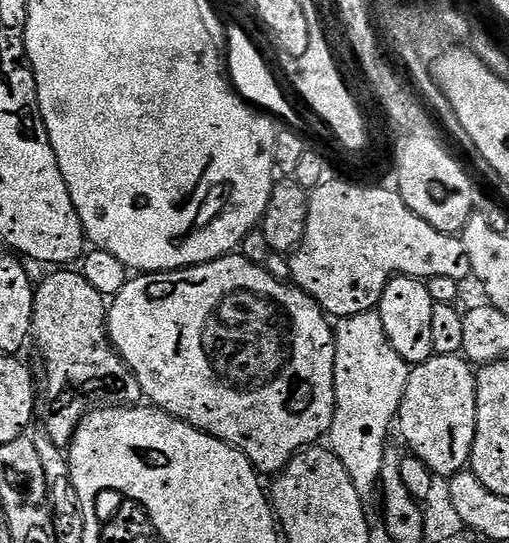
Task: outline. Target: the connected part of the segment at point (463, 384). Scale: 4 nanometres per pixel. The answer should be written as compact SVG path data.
M435 354L409 373L399 413L400 439L434 477L448 478L462 471L469 463L475 442L476 409L477 377L469 361L460 355Z

